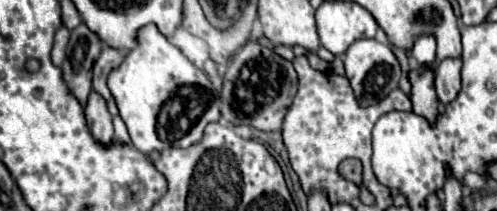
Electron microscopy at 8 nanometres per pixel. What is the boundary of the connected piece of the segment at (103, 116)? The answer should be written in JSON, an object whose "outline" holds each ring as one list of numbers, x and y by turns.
{"outline":[[90,92,88,102,86,102,86,118,88,126,98,142,110,142,114,136,112,128,112,116,106,108,106,100,98,92]]}

